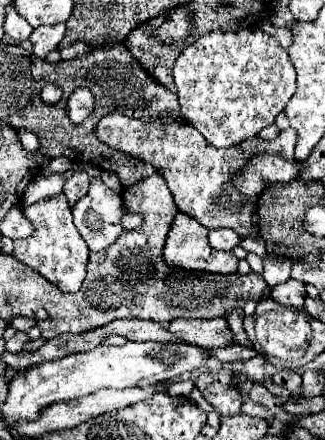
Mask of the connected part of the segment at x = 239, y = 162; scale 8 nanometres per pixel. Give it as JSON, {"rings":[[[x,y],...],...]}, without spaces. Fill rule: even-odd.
{"rings":[[[110,113],[110,115],[102,117],[96,123],[96,135],[108,147],[156,167],[156,171],[166,179],[166,183],[168,183],[168,187],[170,187],[170,191],[174,195],[174,201],[176,201],[176,205],[178,205],[178,209],[182,213],[190,215],[192,219],[196,219],[200,225],[204,225],[210,231],[230,227],[242,237],[258,235],[256,199],[252,199],[252,203],[242,213],[234,213],[234,211],[228,211],[228,209],[218,209],[214,205],[214,199],[230,183],[230,177],[238,169],[242,169],[242,165],[246,165],[246,161],[250,157],[260,155],[260,153],[278,153],[278,155],[282,155],[286,159],[294,159],[294,145],[296,145],[296,139],[298,139],[294,129],[286,129],[274,141],[258,141],[254,137],[254,139],[244,141],[238,147],[214,149],[188,123],[160,121],[160,119],[144,123],[144,121],[130,119],[130,117],[120,115],[120,113]]]}

